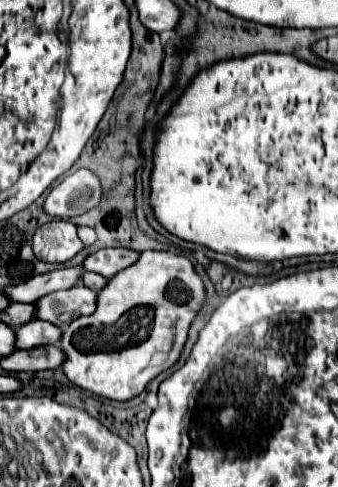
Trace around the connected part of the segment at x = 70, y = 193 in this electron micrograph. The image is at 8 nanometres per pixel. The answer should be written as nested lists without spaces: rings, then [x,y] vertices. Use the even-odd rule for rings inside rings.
[[[80,168],[66,176],[46,198],[44,210],[54,218],[72,218],[100,204],[102,184],[96,172]]]

